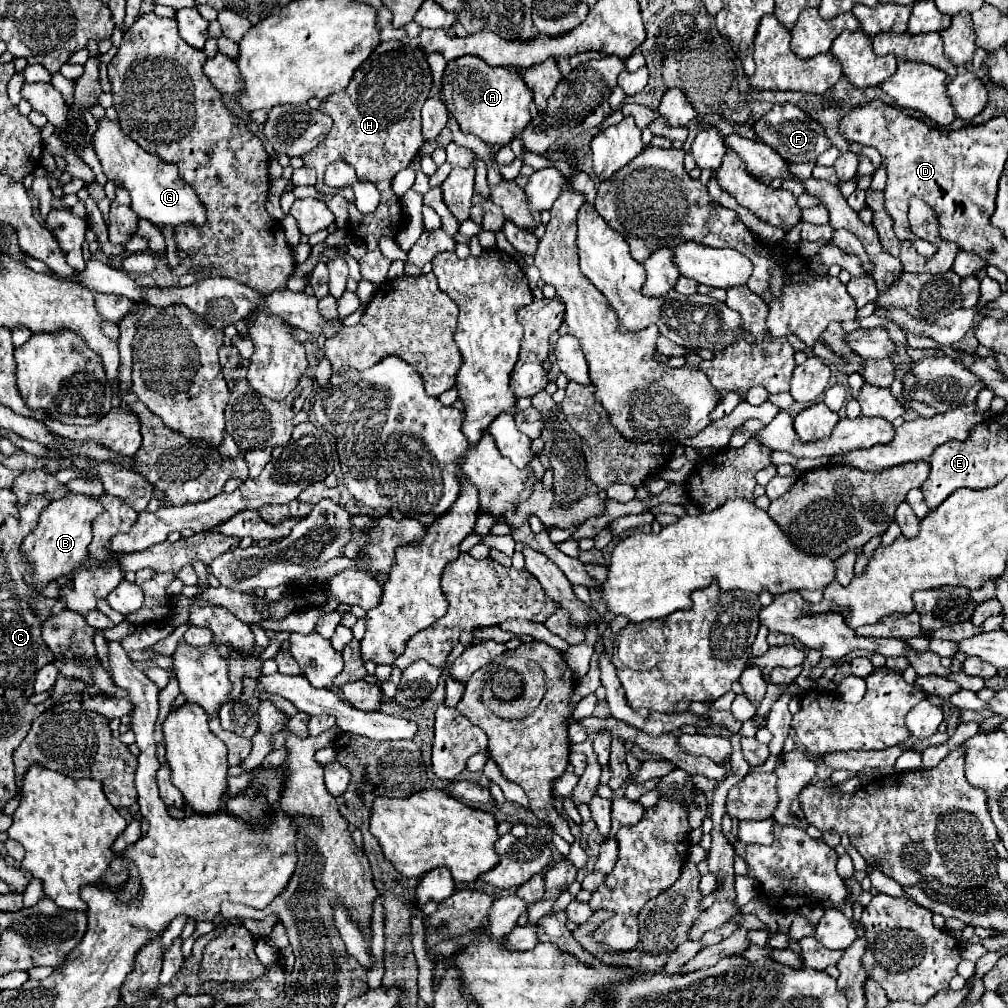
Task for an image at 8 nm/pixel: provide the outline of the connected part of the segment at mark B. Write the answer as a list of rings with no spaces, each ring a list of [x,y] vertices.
[[[69,493],[65,499],[47,505],[41,513],[37,529],[21,545],[25,561],[33,567],[33,575],[25,575],[27,585],[31,585],[35,591],[43,591],[49,581],[77,571],[87,559],[87,547],[91,543],[91,523],[99,513],[103,513],[101,503],[79,493]]]

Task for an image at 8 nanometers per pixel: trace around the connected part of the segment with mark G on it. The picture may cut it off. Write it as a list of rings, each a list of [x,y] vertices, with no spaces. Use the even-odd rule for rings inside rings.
[[[107,117],[97,121],[97,131],[93,133],[93,149],[97,153],[97,159],[101,161],[103,173],[109,181],[113,181],[117,187],[127,189],[131,195],[131,209],[141,217],[155,225],[171,225],[177,227],[179,223],[193,221],[195,225],[205,223],[205,209],[201,201],[197,199],[191,185],[187,185],[177,165],[165,163],[153,153],[147,153],[143,147],[139,147],[131,137],[127,137],[121,131],[121,125],[117,121],[111,121]]]

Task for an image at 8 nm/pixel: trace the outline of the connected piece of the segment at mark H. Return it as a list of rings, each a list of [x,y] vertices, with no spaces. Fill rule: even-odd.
[[[383,41],[371,53],[365,65],[361,65],[355,71],[353,81],[349,83],[347,89],[323,99],[319,111],[327,113],[333,119],[333,127],[327,133],[327,137],[311,153],[303,157],[303,163],[317,171],[317,185],[315,185],[317,191],[337,193],[349,201],[349,233],[353,237],[359,237],[367,245],[365,257],[359,259],[361,275],[363,279],[375,285],[381,285],[387,279],[387,271],[391,265],[391,259],[383,257],[383,253],[379,251],[377,245],[379,239],[395,237],[407,223],[401,199],[393,193],[391,181],[401,169],[405,169],[413,161],[413,157],[425,143],[425,137],[421,133],[419,111],[423,103],[429,99],[431,83],[433,79],[429,63],[419,47],[401,41]],[[339,159],[347,161],[357,171],[359,181],[369,181],[379,189],[381,203],[373,213],[365,215],[357,211],[353,191],[349,187],[331,189],[323,183],[325,167]]]

